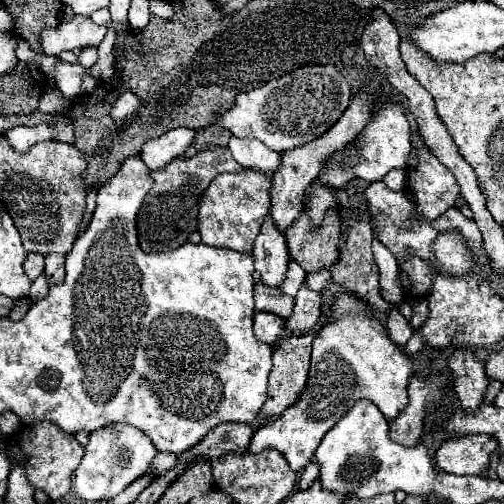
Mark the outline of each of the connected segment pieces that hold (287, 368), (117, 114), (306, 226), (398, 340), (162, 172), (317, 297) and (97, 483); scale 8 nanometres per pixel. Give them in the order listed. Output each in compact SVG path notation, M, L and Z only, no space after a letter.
M316 331L312 333L306 333L306 335L300 335L300 337L288 337L288 339L282 339L278 351L274 351L274 367L270 371L270 383L268 383L268 399L262 407L262 419L258 423L254 423L254 429L258 429L260 425L268 423L268 421L274 421L282 411L284 407L290 407L290 403L294 403L296 395L302 393L302 387L306 383L306 377L308 377L308 363L310 363L310 349L312 349L312 341L316 337Z
M126 91L124 95L120 95L120 99L116 99L116 103L112 107L112 115L114 115L114 119L124 119L126 115L134 113L136 109L138 109L136 95L130 93L130 91Z
M302 211L298 223L286 231L290 259L296 261L306 273L318 273L332 267L338 259L338 245L340 227L336 211L326 213L324 225L320 229L312 229L310 219L306 219L306 211Z
M392 307L388 311L388 323L386 323L386 327L388 327L388 335L392 337L392 341L396 345L400 345L400 347L404 347L406 341L412 337L412 327L408 325L406 317L396 307Z
M216 147L196 153L192 159L174 159L162 169L150 171L154 181L152 189L148 191L138 215L136 215L136 229L138 241L142 251L146 253L162 253L176 249L188 241L188 237L198 231L198 201L202 193L208 189L210 181L218 173L234 173L242 167L232 159L228 147Z
M306 285L296 295L296 305L292 315L288 317L286 325L290 331L310 331L322 315L322 295L310 291Z
M106 427L106 431L96 431L90 435L84 457L74 471L74 489L84 501L100 501L110 499L124 491L134 479L142 477L150 467L156 451L150 439L142 435L142 431L134 427Z

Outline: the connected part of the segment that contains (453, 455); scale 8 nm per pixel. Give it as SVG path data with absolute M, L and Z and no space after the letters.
M466 435L462 439L444 441L434 459L444 473L482 475L490 467L490 455L494 451L494 439L488 435Z

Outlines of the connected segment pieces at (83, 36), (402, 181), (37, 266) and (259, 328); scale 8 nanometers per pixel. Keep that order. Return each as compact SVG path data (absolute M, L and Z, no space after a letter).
M74 15L70 21L60 23L56 29L42 33L42 49L46 55L60 55L62 51L74 51L84 47L98 47L106 34L106 26L92 23L88 17Z
M392 169L392 171L386 173L386 177L382 181L394 191L404 191L404 187L406 187L406 173L402 169Z
M28 253L26 261L24 261L24 271L26 271L28 279L34 281L44 271L44 257L38 253Z
M258 311L254 315L254 335L262 343L268 343L268 345L276 343L276 339L282 333L282 325L284 325L284 319L274 315L274 313L262 313L262 311Z

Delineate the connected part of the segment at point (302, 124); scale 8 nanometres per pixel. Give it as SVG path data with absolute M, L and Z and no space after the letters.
M310 65L280 79L272 79L254 91L240 93L236 103L218 115L216 125L228 129L234 137L258 139L266 147L282 153L302 147L328 131L346 111L350 99L352 89L334 65Z

